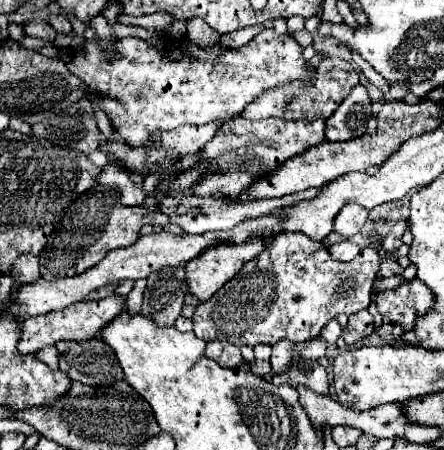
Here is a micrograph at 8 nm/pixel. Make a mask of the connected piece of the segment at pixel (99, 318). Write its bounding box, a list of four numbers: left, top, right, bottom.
[18,296,126,354]

